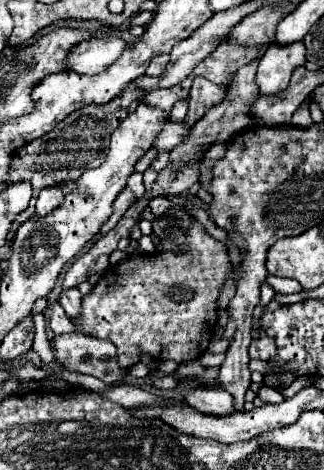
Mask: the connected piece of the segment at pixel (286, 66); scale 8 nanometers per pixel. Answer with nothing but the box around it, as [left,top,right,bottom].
[255,42,305,94]

